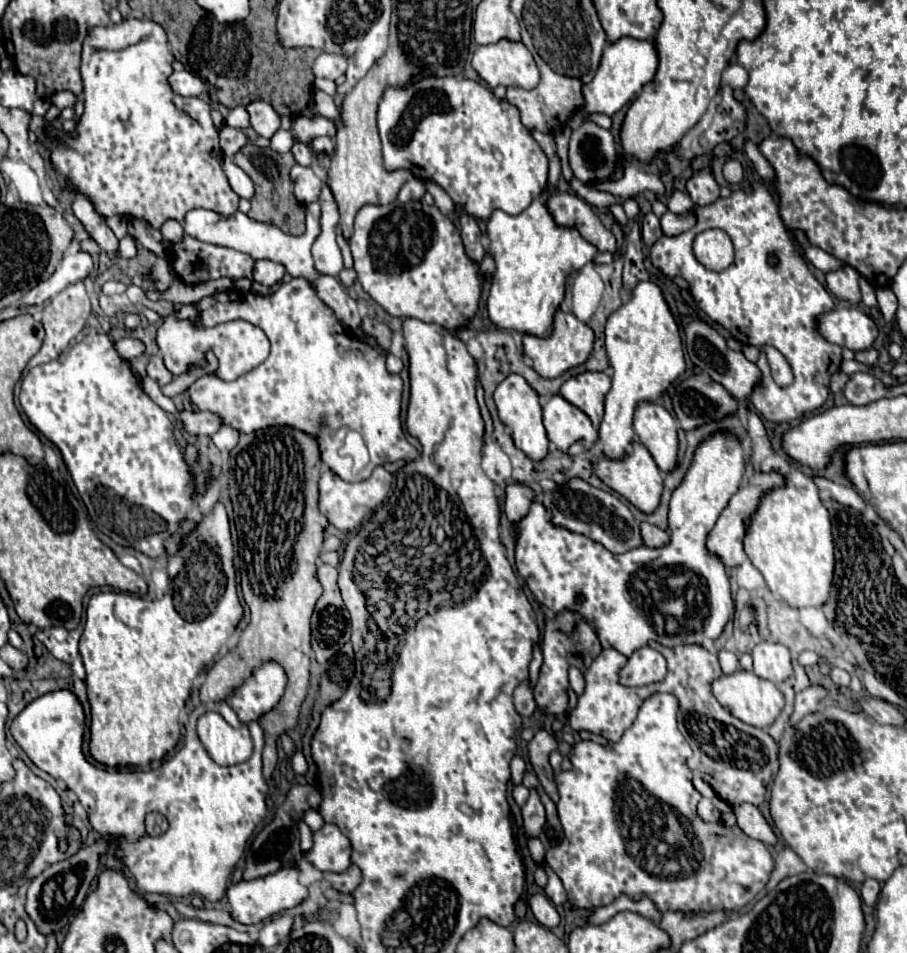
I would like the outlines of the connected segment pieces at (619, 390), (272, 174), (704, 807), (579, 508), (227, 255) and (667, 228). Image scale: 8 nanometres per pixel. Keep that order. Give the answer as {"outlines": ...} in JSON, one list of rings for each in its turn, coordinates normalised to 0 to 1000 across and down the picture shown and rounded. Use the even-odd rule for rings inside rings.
{"outlines":[[[[711,294],[698,304],[693,319],[687,319],[667,342],[669,376],[676,386],[674,409],[667,418],[667,437],[660,447],[660,470],[669,483],[687,483],[700,464],[698,434],[705,422],[720,422],[755,390],[753,363],[749,344],[740,332],[738,321],[731,315],[724,298]]],[[[272,151],[257,164],[257,168],[281,193],[277,220],[272,222],[272,227],[286,233],[303,235],[316,246],[332,248],[336,243],[336,216],[330,214],[327,208],[323,206],[323,193],[319,189],[319,178],[325,172],[323,162],[321,159],[308,162],[308,159],[301,159],[299,155],[286,155],[286,153]]],[[[773,837],[773,839],[771,839],[768,852],[771,852],[771,856],[773,856],[777,863],[788,863],[788,860],[793,860],[793,854],[791,854],[786,842],[779,839],[779,837]]],[[[630,502],[623,508],[616,508],[612,514],[601,514],[592,520],[603,537],[607,539],[607,550],[623,554],[634,560],[643,560],[660,571],[665,571],[674,579],[691,579],[709,571],[705,548],[698,544],[696,535],[674,516],[652,510],[643,502]]],[[[204,248],[204,252],[200,256],[189,256],[186,254],[186,264],[191,267],[191,283],[195,288],[195,292],[200,292],[206,298],[219,298],[226,294],[235,294],[235,292],[277,292],[279,285],[279,277],[281,273],[277,269],[270,269],[268,264],[261,264],[257,260],[250,258],[237,258],[237,256],[228,256],[222,252],[215,252],[211,248]]],[[[733,222],[729,227],[729,241],[731,248],[749,248],[751,243],[760,241],[764,237],[764,227],[762,225],[742,225]]]]}

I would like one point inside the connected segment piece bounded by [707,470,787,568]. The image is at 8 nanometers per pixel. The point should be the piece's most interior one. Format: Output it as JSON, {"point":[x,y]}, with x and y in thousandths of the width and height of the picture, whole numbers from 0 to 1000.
{"point":[800,567]}

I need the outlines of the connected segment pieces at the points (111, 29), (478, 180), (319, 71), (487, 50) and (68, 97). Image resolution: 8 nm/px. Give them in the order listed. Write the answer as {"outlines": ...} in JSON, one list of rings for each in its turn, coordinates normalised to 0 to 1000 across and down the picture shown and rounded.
{"outlines":[[[[142,19],[142,21],[136,21],[133,25],[120,25],[118,29],[100,29],[98,31],[98,42],[92,44],[92,57],[89,57],[89,82],[92,82],[92,101],[94,101],[94,115],[92,115],[92,122],[83,126],[83,141],[76,141],[76,139],[67,139],[67,145],[65,149],[58,153],[56,157],[56,172],[58,176],[69,185],[69,189],[74,191],[72,193],[72,201],[80,208],[83,204],[89,204],[89,206],[96,206],[103,216],[105,216],[105,222],[111,225],[114,229],[120,229],[120,227],[133,227],[133,229],[153,229],[153,231],[160,231],[166,235],[166,239],[171,241],[178,241],[180,233],[182,231],[195,231],[195,233],[202,233],[204,225],[208,220],[215,220],[215,218],[228,218],[228,220],[235,220],[239,225],[259,225],[261,222],[261,214],[264,214],[264,206],[255,199],[252,191],[250,191],[250,185],[244,176],[244,170],[246,170],[246,159],[241,155],[241,136],[237,134],[235,126],[233,126],[233,120],[230,120],[230,109],[219,105],[219,103],[211,103],[211,109],[204,109],[204,115],[195,113],[191,109],[191,94],[184,86],[184,82],[191,78],[191,57],[184,48],[184,38],[182,38],[182,31],[166,23],[166,21],[153,21],[153,19]]],[[[473,80],[473,82],[464,82],[462,86],[455,86],[455,88],[449,88],[444,92],[440,90],[429,90],[424,92],[422,101],[420,101],[420,107],[418,107],[418,113],[416,113],[416,134],[418,134],[418,143],[420,143],[420,153],[422,153],[422,174],[427,180],[436,180],[436,178],[451,178],[458,187],[462,189],[475,189],[480,193],[484,193],[495,206],[499,212],[508,214],[513,218],[513,222],[521,229],[539,229],[546,220],[555,220],[563,227],[570,227],[574,225],[579,218],[583,218],[583,214],[605,195],[603,193],[603,180],[605,180],[605,168],[601,164],[601,159],[596,157],[596,153],[590,149],[590,145],[585,143],[585,139],[574,130],[574,124],[572,124],[572,113],[561,109],[559,105],[550,105],[546,103],[546,99],[524,86],[524,84],[517,84],[517,82],[504,82],[504,80]]],[[[356,55],[347,67],[345,67],[345,78],[350,82],[363,82],[363,84],[372,84],[376,78],[380,78],[383,71],[383,63],[374,57],[361,57]]],[[[559,40],[528,48],[521,57],[521,71],[539,92],[548,92],[550,88],[590,92],[594,84],[594,73],[579,46]]],[[[63,97],[54,105],[56,105],[56,109],[61,109],[63,113],[69,115],[72,111],[80,111],[83,109],[83,99],[80,97]]]]}

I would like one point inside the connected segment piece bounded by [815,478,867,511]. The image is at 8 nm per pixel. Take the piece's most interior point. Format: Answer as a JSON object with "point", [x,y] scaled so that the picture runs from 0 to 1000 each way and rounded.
{"point":[934,520]}

